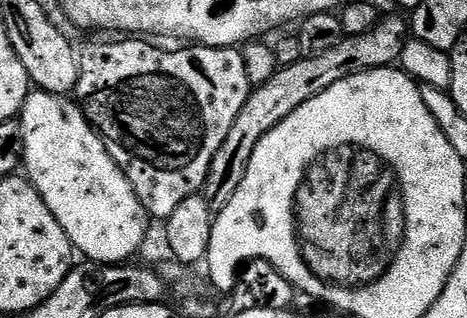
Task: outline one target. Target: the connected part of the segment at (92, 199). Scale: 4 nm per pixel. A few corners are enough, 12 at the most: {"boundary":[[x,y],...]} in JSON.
{"boundary":[[32,91],[26,176],[86,260],[117,265],[147,212],[78,104]]}

